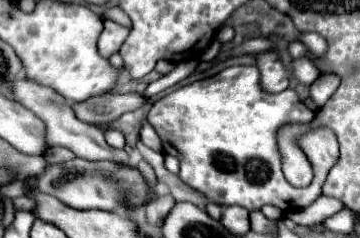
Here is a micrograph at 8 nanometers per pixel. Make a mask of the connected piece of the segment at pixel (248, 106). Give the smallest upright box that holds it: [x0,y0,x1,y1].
[149,65,339,211]

